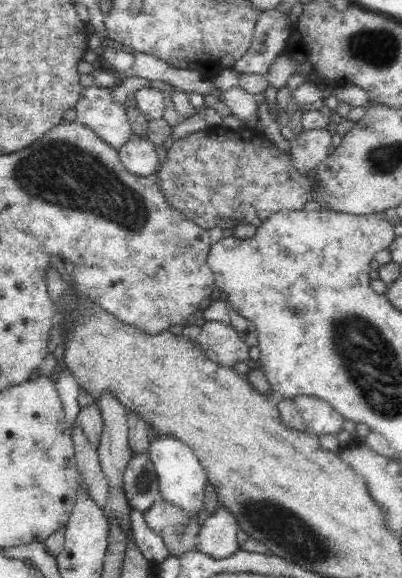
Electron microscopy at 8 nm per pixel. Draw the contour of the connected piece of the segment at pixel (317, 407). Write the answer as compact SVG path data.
M298 395L294 403L312 435L337 434L344 418L327 402L316 396Z

